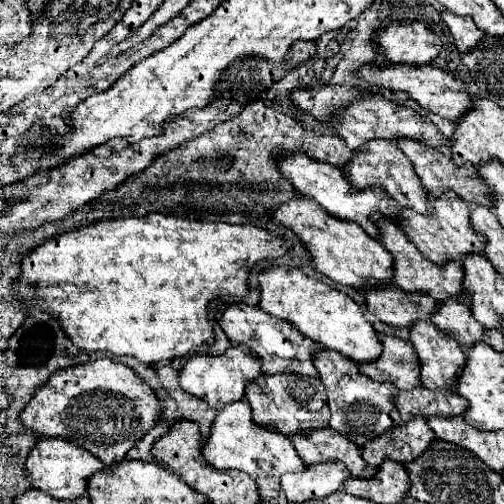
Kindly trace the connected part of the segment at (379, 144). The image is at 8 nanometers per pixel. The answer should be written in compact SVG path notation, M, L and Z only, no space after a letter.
M373 140L369 142L369 148L365 152L353 152L353 158L349 160L349 164L345 164L343 174L355 188L369 188L369 186L385 188L385 192L393 200L397 200L401 208L413 208L419 214L431 212L429 210L431 204L425 200L427 192L421 186L421 180L417 178L411 162L405 160L405 154L401 154L401 150L391 140Z

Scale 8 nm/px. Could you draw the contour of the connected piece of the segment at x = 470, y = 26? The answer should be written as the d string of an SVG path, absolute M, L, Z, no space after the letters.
M441 12L441 18L445 20L445 24L449 26L453 38L455 38L455 46L457 50L469 52L469 48L475 48L479 44L479 40L485 36L485 32L481 32L471 16L457 16L451 12Z

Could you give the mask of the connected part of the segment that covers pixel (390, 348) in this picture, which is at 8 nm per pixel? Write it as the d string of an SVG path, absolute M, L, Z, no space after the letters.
M379 334L379 340L383 346L381 356L373 362L359 364L359 372L377 382L389 380L399 390L411 390L419 386L419 362L413 346L407 340L391 334Z

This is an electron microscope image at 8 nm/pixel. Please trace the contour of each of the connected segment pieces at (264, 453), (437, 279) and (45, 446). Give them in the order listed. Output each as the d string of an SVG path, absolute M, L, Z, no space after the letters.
M239 400L237 404L229 404L219 410L219 416L211 424L211 434L207 436L201 448L201 456L205 456L205 460L219 470L235 468L247 472L253 478L263 474L281 476L285 472L299 472L305 466L285 434L259 428L259 424L253 424L247 400Z
M375 214L373 216L373 222L377 224L379 232L381 232L381 244L385 246L385 250L389 254L393 254L393 278L391 278L391 284L405 290L405 292L423 292L423 294L429 294L433 296L437 302L441 300L449 300L451 296L459 296L461 302L467 302L467 298L463 296L463 286L461 286L461 280L463 280L463 264L457 262L457 260L451 260L449 264L433 264L431 260L425 260L421 256L421 252L417 252L417 248L405 238L405 234L389 220L385 220L383 216Z
M39 438L35 442L35 446L31 448L27 462L25 462L25 472L27 472L29 484L57 500L75 500L77 496L83 496L85 488L87 488L87 478L105 468L107 466L101 464L93 454L89 454L83 448L77 448L71 442L61 440L61 438Z

